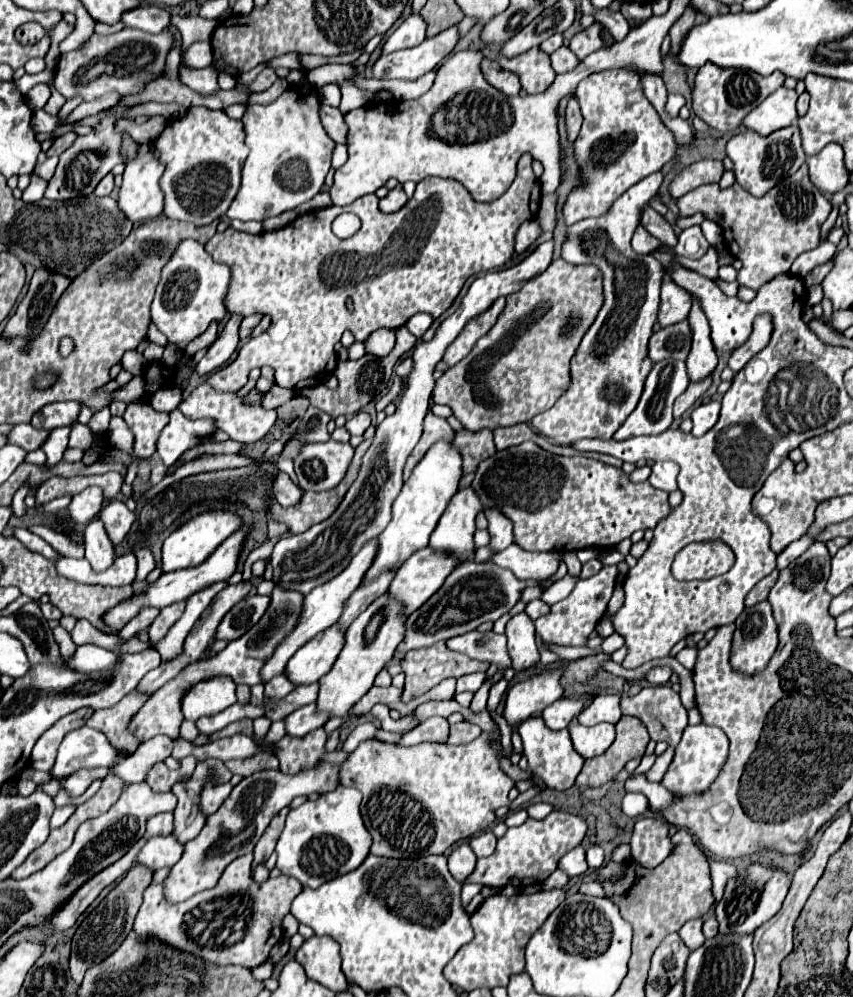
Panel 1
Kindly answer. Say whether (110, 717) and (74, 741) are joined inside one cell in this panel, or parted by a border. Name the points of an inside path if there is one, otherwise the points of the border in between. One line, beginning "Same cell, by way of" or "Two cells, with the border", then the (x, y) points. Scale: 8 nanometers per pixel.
Two cells, with the border (86, 725), (95, 730), (100, 730), (108, 738), (110, 745), (113, 745), (116, 749), (122, 749), (123, 752), (131, 754)

